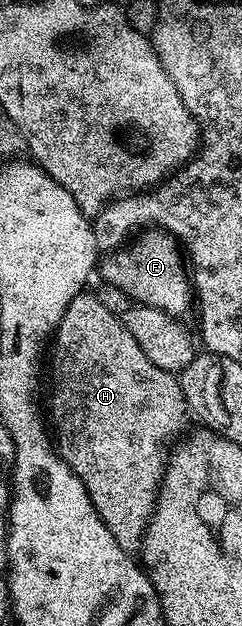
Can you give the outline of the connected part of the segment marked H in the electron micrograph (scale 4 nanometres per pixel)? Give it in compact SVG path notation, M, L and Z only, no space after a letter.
M89 290L71 298L71 306L63 310L63 318L51 337L51 352L52 348L53 361L47 364L47 420L57 454L83 482L99 518L115 536L115 542L125 553L136 553L157 507L157 494L167 475L165 440L173 440L186 431L187 409L180 379L172 372L159 370L159 366L143 354L139 342L131 338L124 319L100 305L99 298Z

